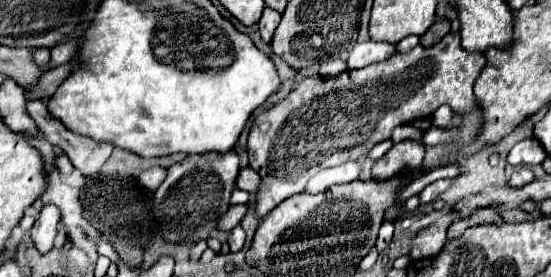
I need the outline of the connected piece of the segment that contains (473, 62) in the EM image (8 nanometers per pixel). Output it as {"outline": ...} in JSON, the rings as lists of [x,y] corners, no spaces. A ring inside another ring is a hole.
{"outline":[[[447,33],[437,45],[417,45],[407,53],[395,53],[381,63],[367,65],[355,71],[343,71],[337,77],[305,77],[281,103],[261,113],[249,133],[249,167],[255,169],[263,185],[257,193],[257,215],[265,217],[283,199],[297,195],[305,189],[307,181],[321,169],[335,167],[365,155],[373,145],[391,139],[391,133],[399,125],[407,125],[419,119],[431,119],[441,105],[449,105],[457,115],[467,115],[479,107],[473,93],[473,85],[485,67],[483,53],[469,53],[461,47],[459,33]]]}

